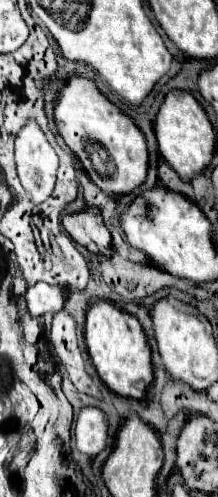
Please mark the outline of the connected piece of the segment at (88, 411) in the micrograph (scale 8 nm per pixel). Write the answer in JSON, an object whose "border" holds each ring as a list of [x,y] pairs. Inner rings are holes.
{"border":[[[83,407],[75,423],[77,449],[89,457],[95,457],[105,449],[107,441],[107,415],[97,407]]]}

